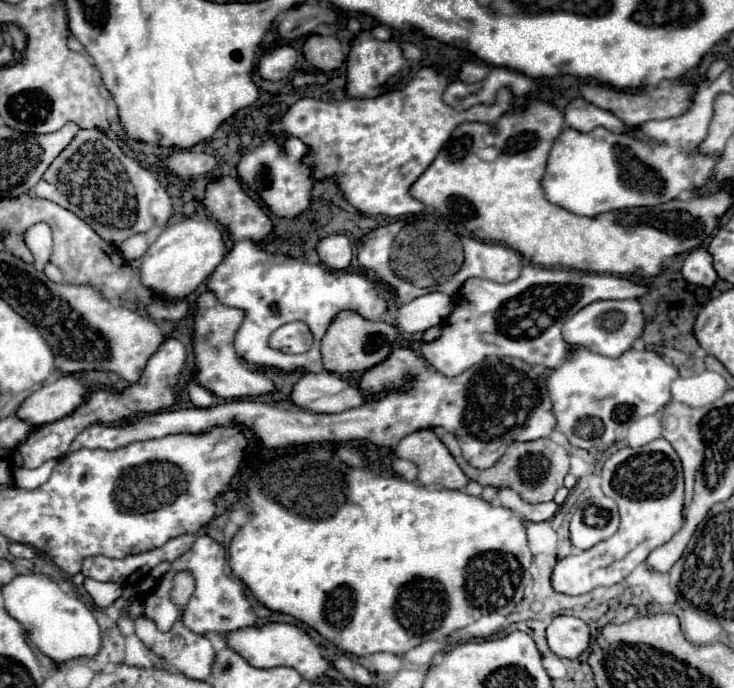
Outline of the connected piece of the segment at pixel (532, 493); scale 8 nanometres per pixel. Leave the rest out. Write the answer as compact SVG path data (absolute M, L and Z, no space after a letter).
M435 427L433 429L435 435L441 439L441 443L449 449L449 453L453 455L453 459L459 463L459 467L463 469L463 473L471 479L471 481L477 481L479 485L487 487L495 487L495 489L501 489L501 487L509 487L509 489L515 489L519 493L519 497L523 497L523 501L527 503L545 503L545 501L551 501L555 491L559 487L563 487L563 479L569 471L569 455L567 451L553 443L551 439L539 439L539 441L529 441L529 443L511 443L505 451L505 455L489 469L475 469L471 467L463 457L461 457L461 451L459 451L459 441L455 439L453 433L447 433L443 427Z

